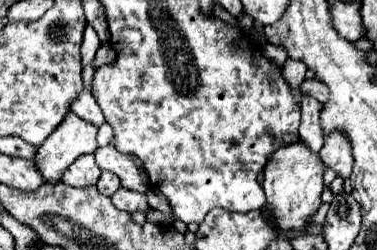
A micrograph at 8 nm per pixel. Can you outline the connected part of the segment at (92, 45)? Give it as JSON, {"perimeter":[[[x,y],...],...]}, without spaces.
{"perimeter":[[[91,25],[85,27],[85,35],[83,35],[83,45],[81,45],[81,57],[83,57],[83,87],[85,89],[91,89],[91,79],[93,79],[93,73],[95,73],[95,67],[93,67],[93,59],[95,59],[95,53],[99,49],[99,37],[95,35],[95,29],[91,29]]]}

